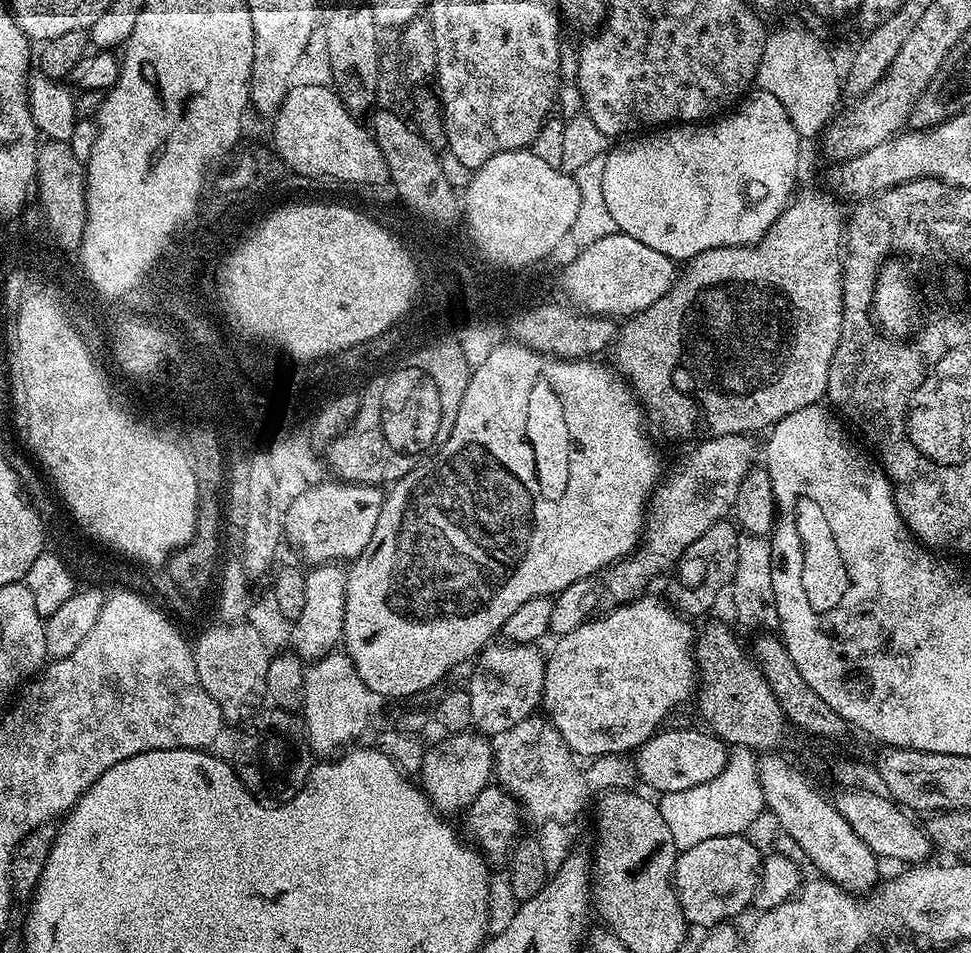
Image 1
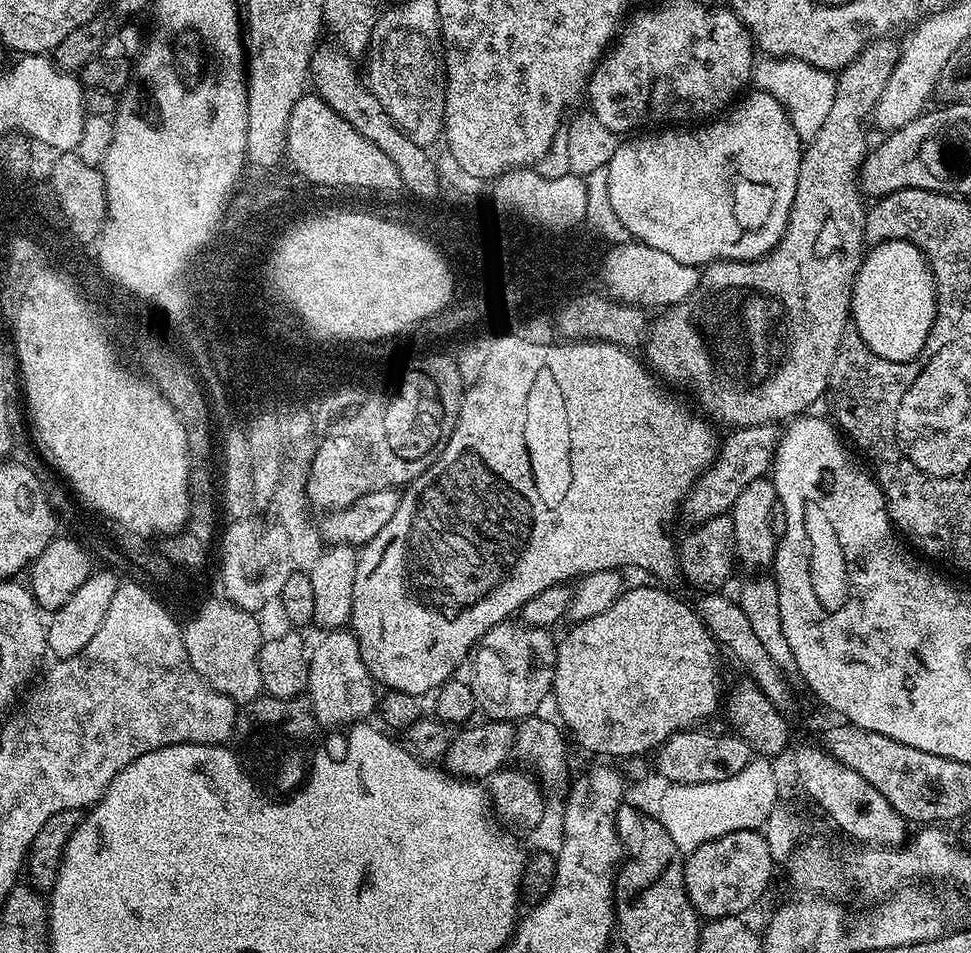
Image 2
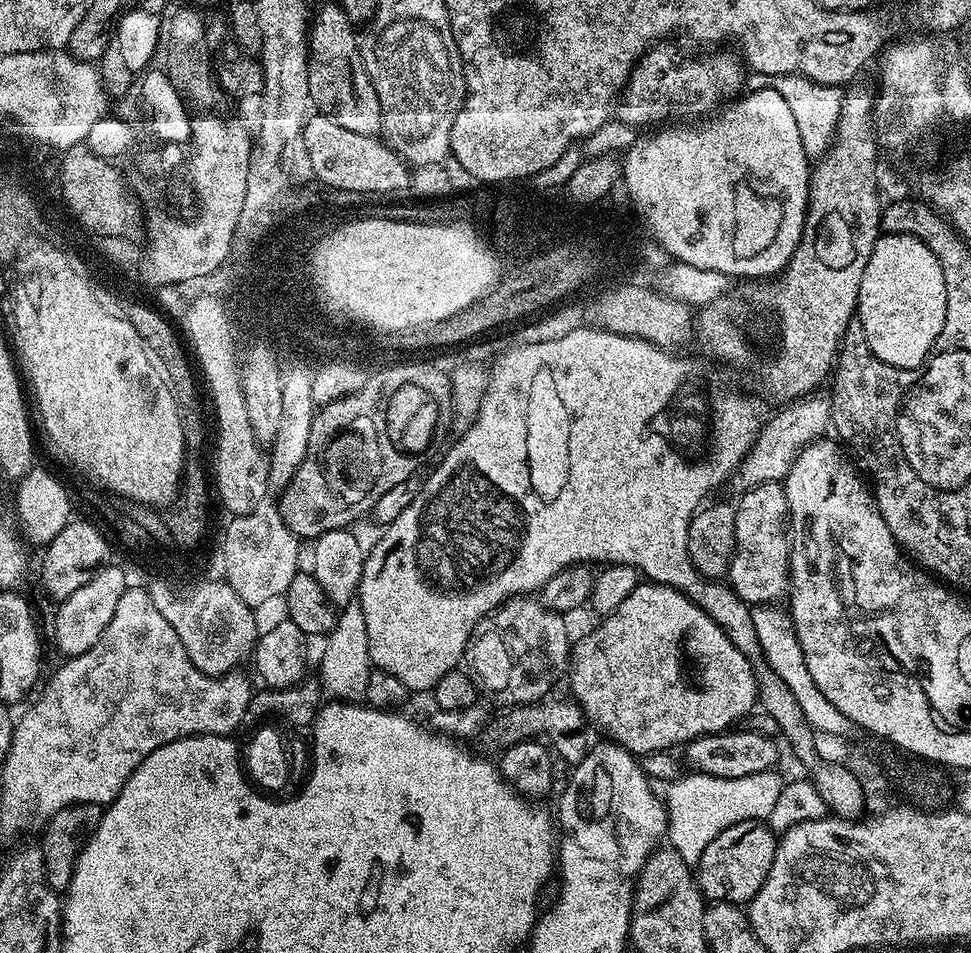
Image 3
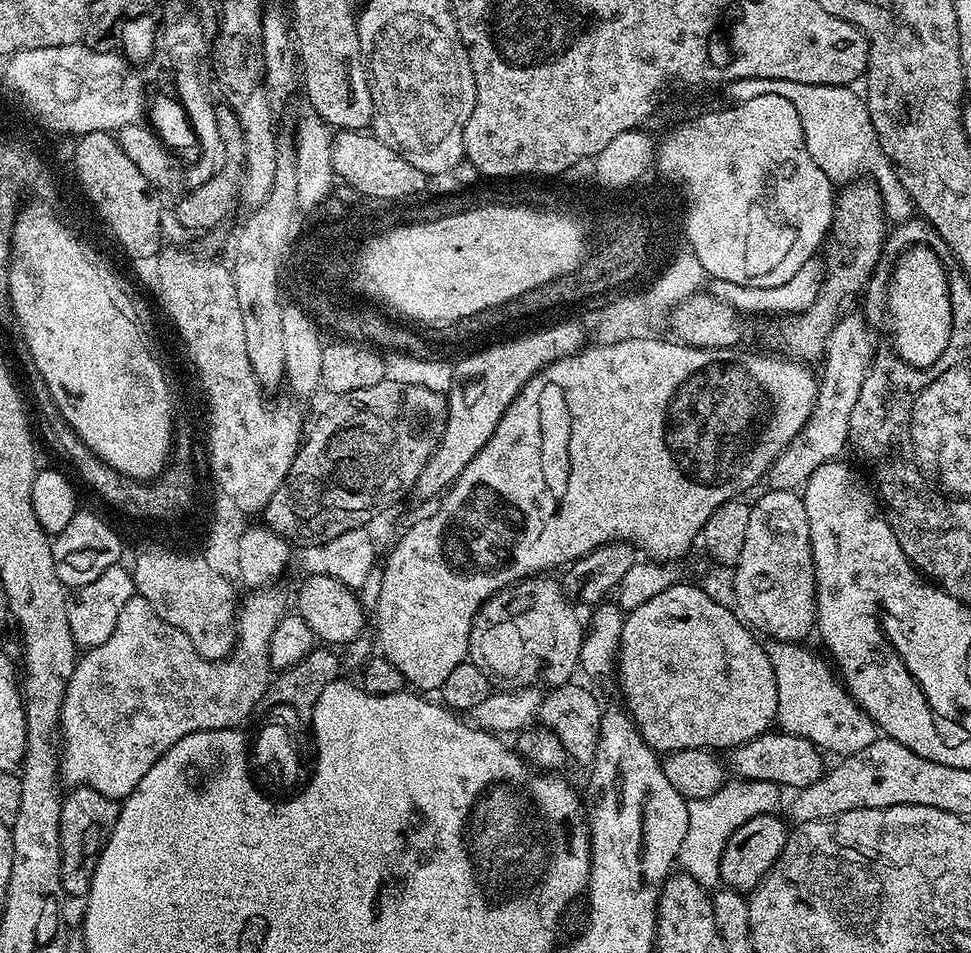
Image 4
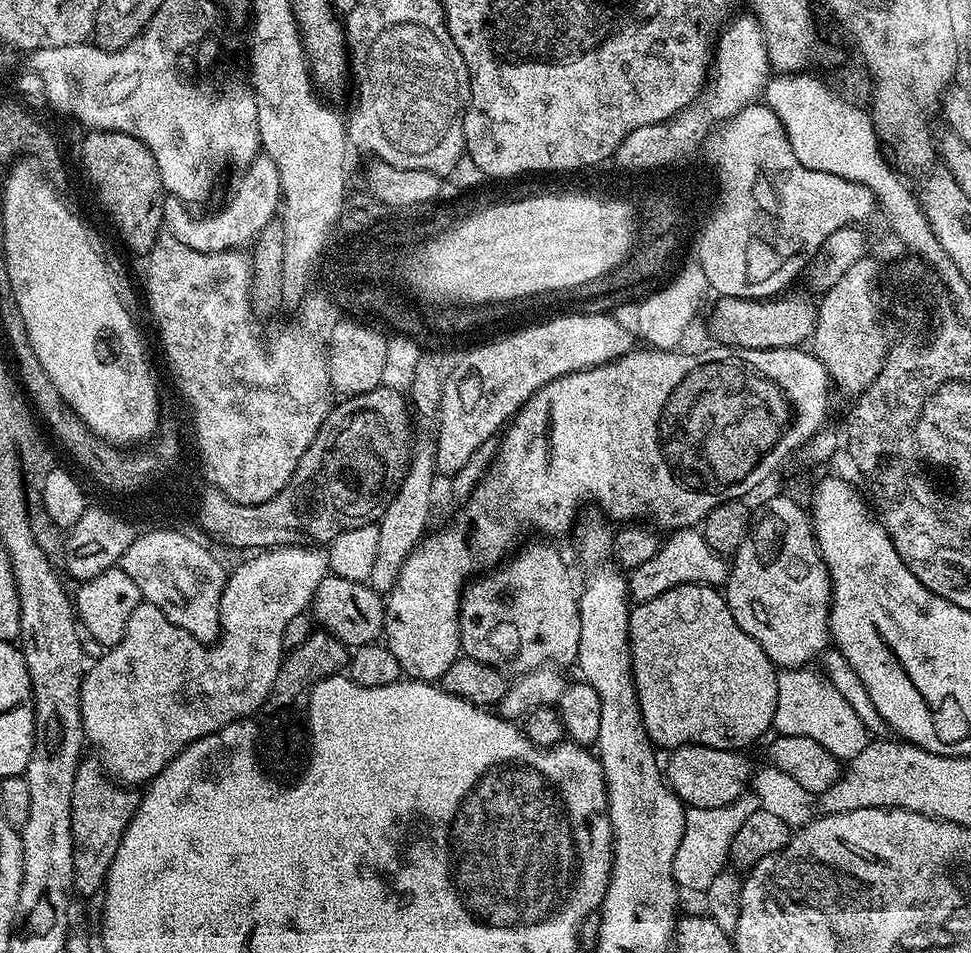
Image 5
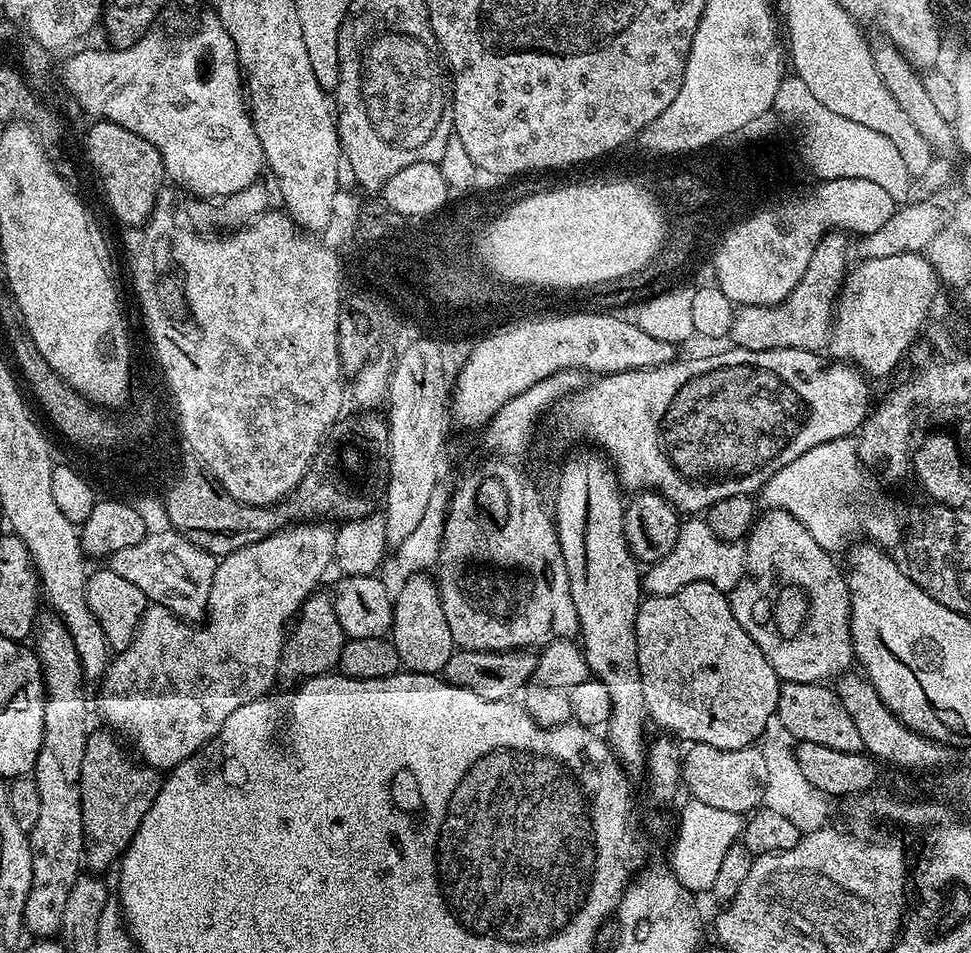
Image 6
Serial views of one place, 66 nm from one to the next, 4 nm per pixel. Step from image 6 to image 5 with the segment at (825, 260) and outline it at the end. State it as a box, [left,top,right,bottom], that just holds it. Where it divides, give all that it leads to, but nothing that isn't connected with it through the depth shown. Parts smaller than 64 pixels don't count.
[714,296,817,348]

